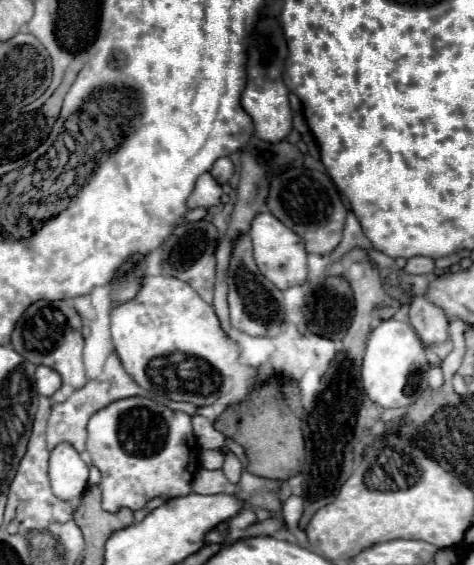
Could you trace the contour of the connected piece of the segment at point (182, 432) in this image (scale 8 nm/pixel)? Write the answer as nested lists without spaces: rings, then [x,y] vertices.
[[[133,396],[93,414],[87,432],[89,464],[101,472],[103,510],[111,514],[121,508],[141,510],[153,498],[177,498],[191,492],[191,480],[199,464],[189,414],[179,412],[177,418],[177,410],[149,398]]]

